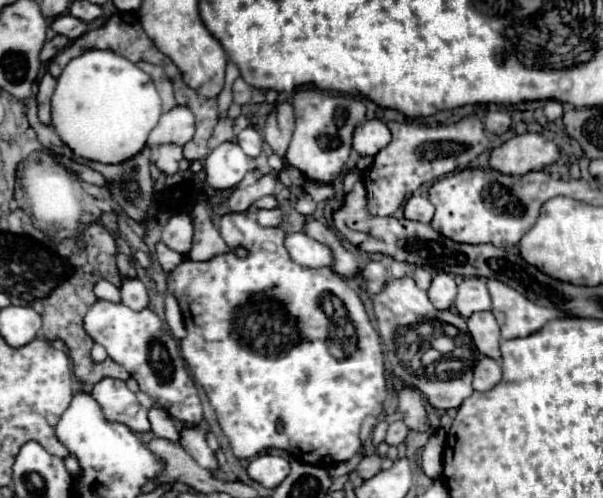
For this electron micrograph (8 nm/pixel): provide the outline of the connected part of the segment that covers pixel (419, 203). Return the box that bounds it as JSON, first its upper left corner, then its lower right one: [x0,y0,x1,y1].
[404,194,434,222]

